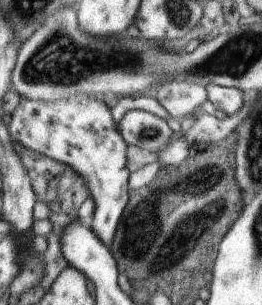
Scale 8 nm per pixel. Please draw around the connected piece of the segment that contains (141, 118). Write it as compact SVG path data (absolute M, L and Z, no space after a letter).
M129 109L118 123L125 142L157 152L175 136L165 119L140 109Z

